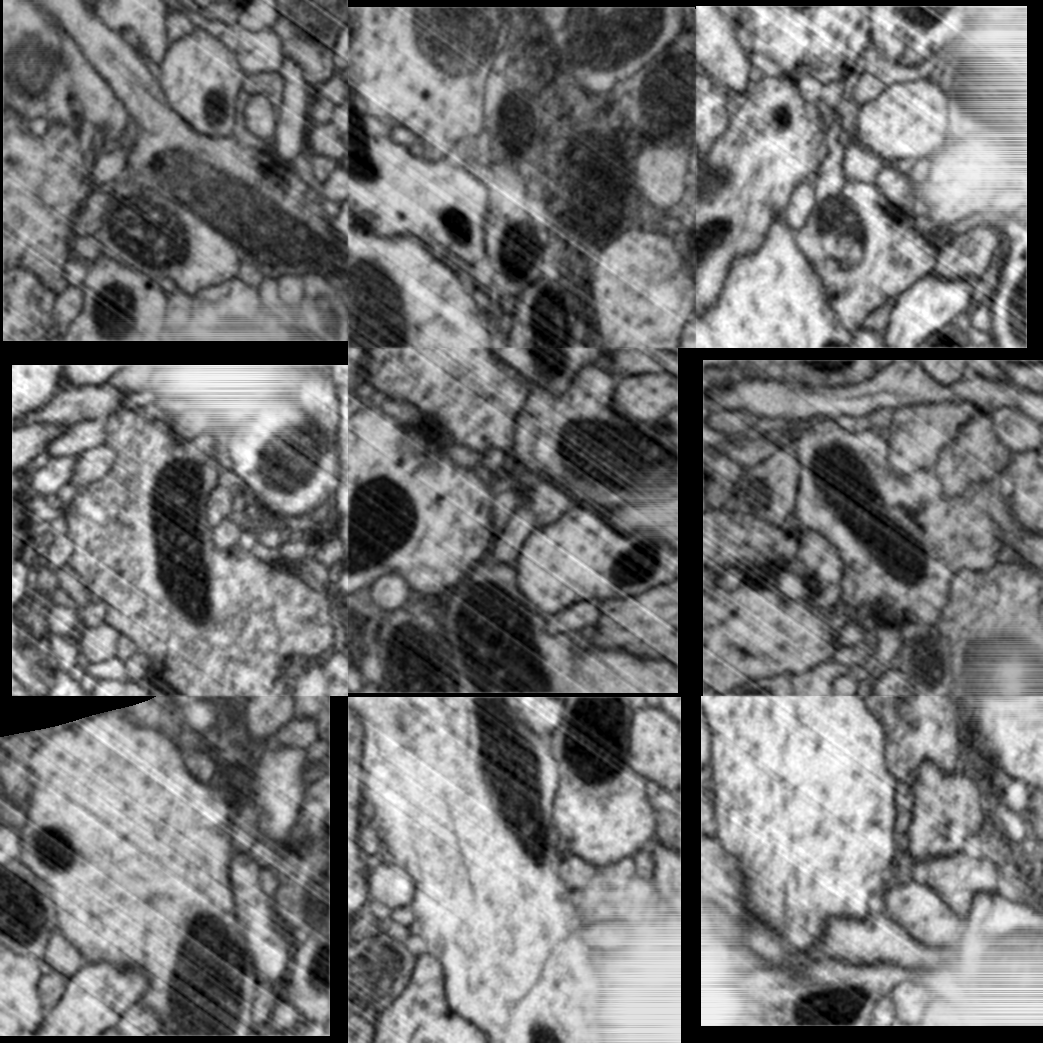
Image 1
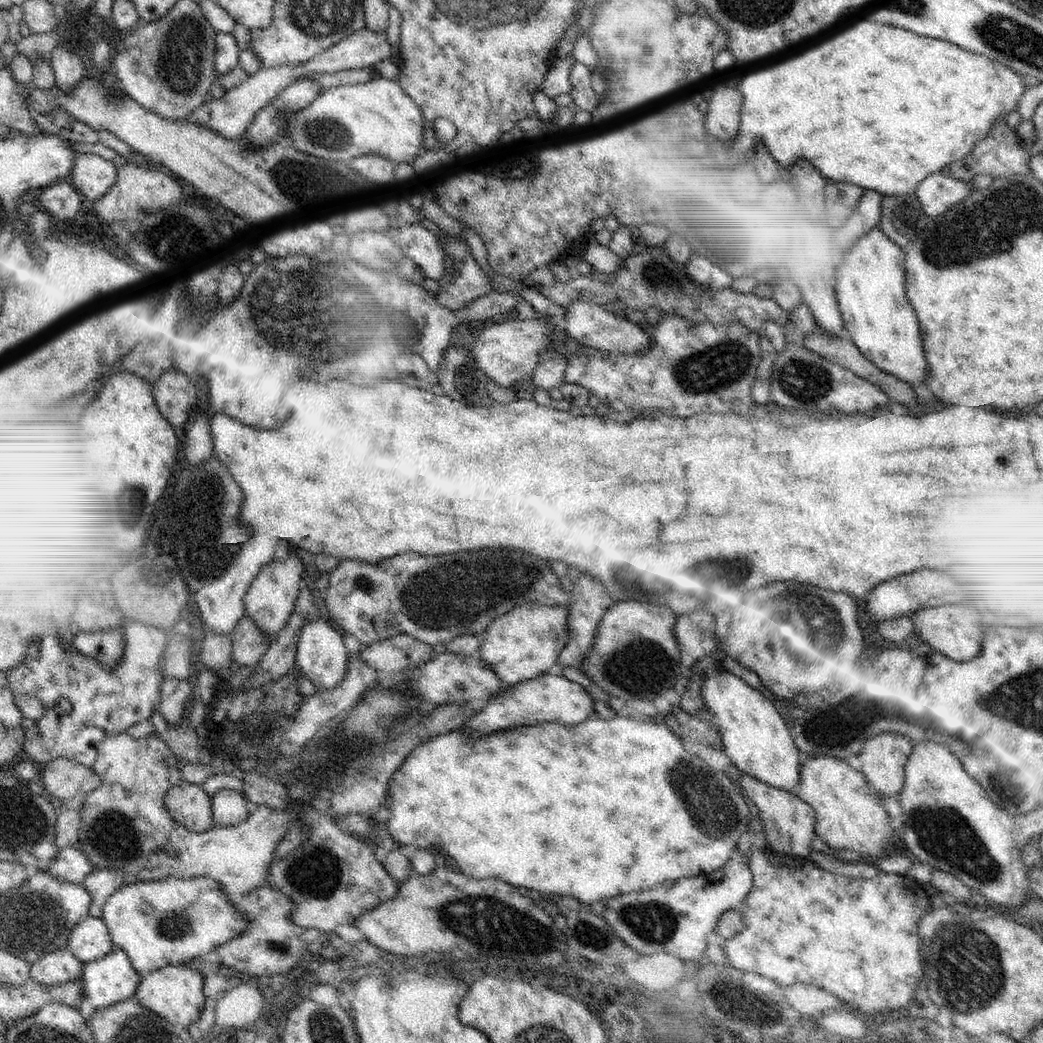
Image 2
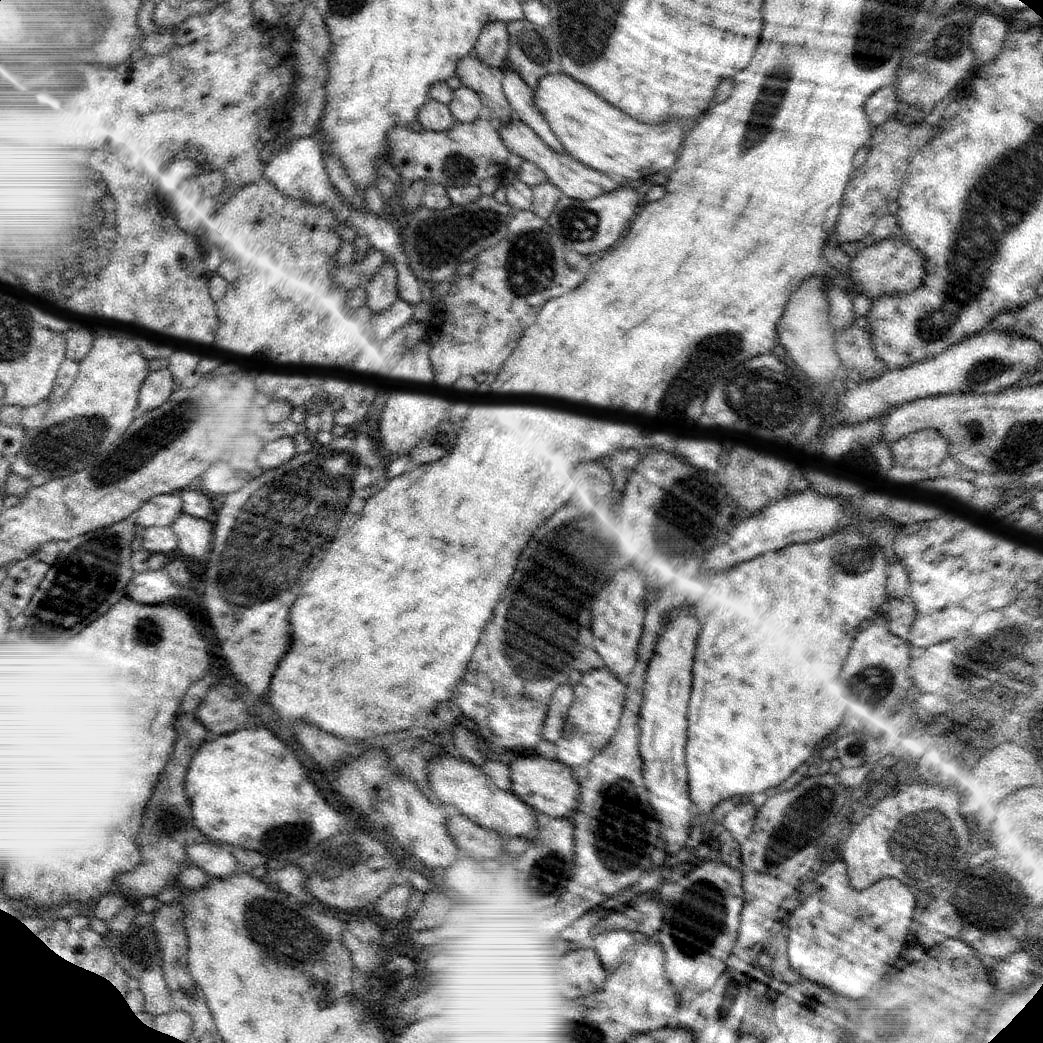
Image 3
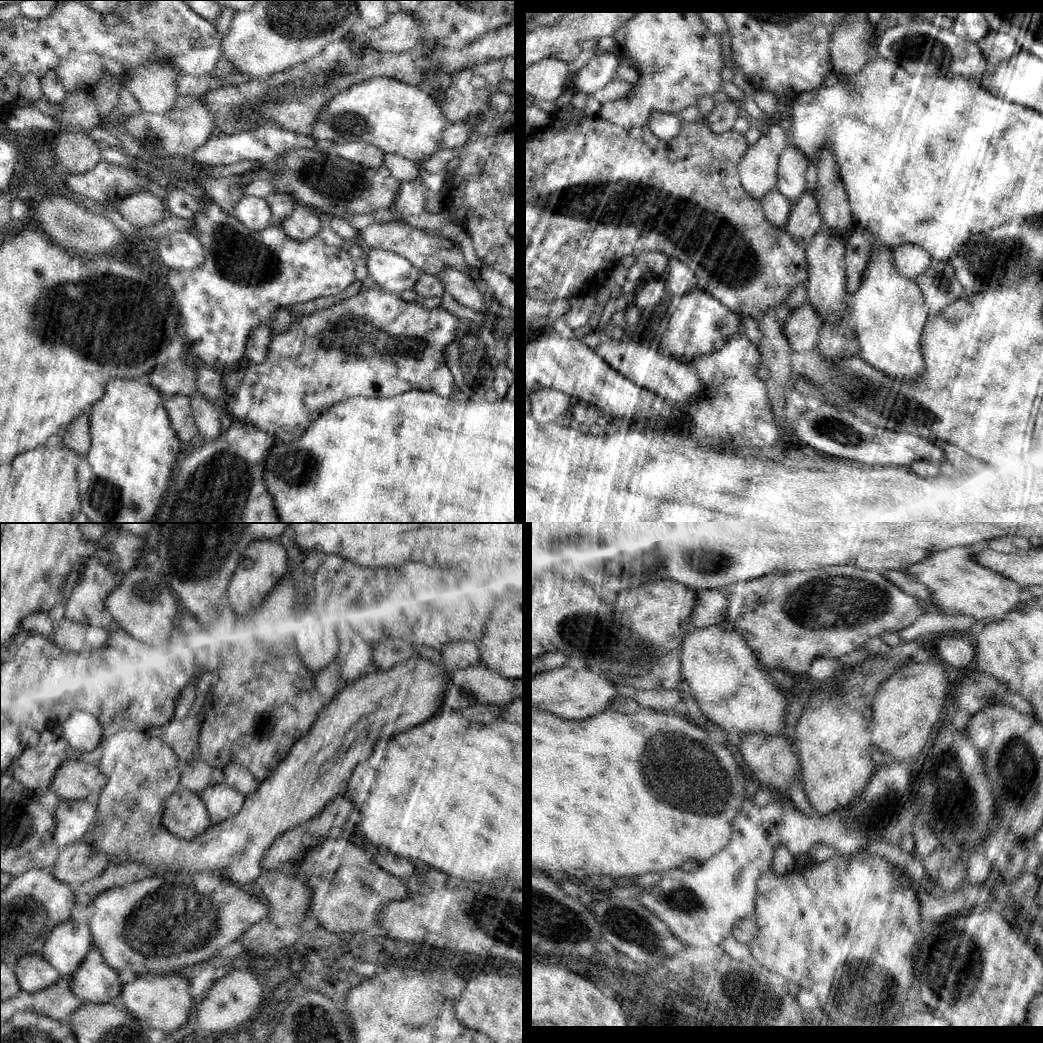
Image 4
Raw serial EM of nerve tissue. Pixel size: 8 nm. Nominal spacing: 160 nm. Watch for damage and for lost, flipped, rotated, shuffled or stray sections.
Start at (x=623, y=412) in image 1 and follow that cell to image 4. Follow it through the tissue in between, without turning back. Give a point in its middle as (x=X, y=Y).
(x=266, y=562)

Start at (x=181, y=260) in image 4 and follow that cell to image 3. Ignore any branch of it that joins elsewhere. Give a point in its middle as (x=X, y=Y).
(x=149, y=588)

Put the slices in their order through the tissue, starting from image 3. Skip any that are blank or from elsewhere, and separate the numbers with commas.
3, 2, 4, 1

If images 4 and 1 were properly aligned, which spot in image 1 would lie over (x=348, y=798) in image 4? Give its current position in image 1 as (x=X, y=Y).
(x=860, y=894)

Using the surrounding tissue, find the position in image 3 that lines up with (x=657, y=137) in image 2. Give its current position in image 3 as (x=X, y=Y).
(x=334, y=146)

